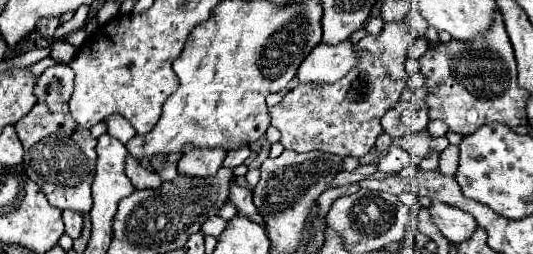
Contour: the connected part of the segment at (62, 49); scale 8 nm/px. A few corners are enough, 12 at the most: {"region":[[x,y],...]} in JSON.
{"region":[[56,41],[52,45],[52,59],[60,63],[72,61],[76,47]]}

